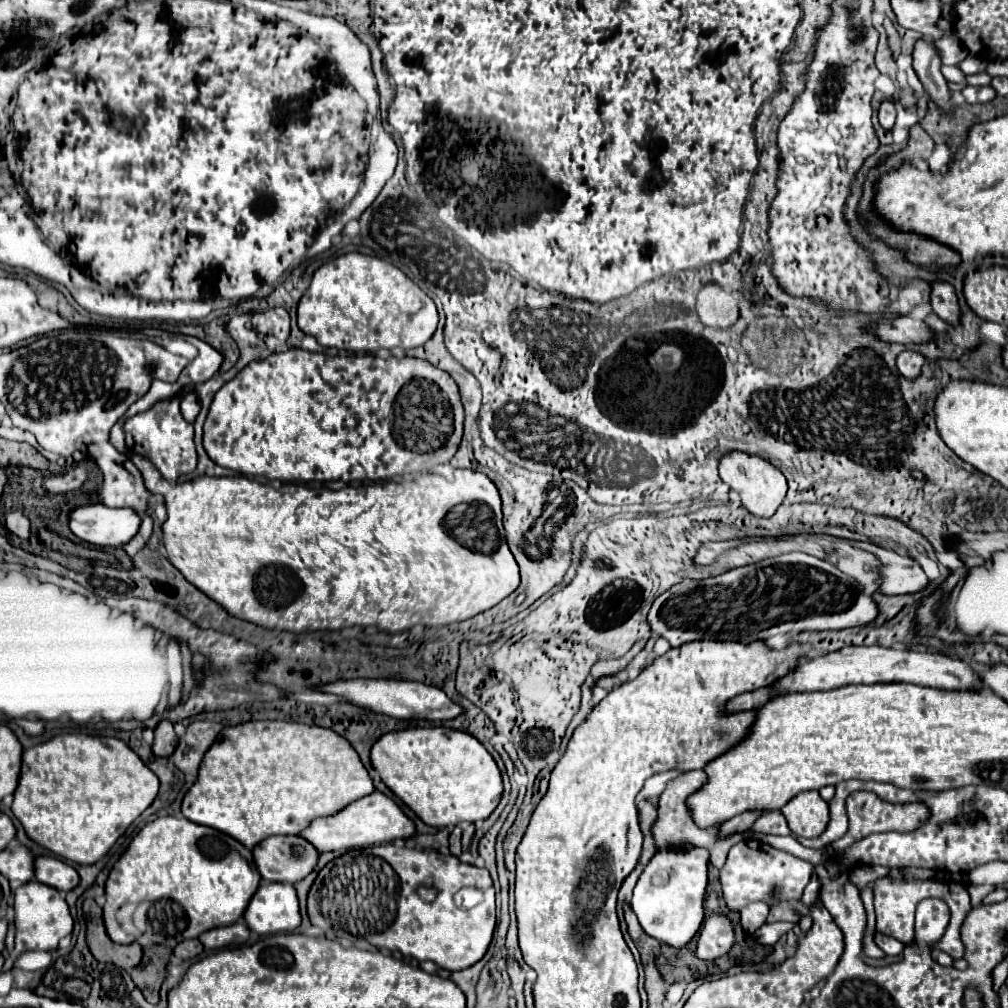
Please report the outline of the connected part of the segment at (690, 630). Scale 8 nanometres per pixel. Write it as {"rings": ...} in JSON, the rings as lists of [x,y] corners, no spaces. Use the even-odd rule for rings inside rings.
{"rings":[[[785,553],[779,557],[763,559],[753,565],[731,569],[723,575],[691,581],[685,579],[663,595],[659,595],[647,615],[651,631],[667,639],[671,647],[681,647],[691,641],[737,641],[753,643],[765,641],[779,633],[801,633],[801,631],[823,631],[823,629],[845,629],[857,627],[873,621],[877,617],[877,605],[871,595],[863,593],[863,587],[849,575],[841,573],[835,565],[805,555],[805,553]]]}

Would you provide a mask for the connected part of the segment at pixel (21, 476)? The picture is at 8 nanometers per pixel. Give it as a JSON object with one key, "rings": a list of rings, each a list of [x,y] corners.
{"rings":[[[9,467],[7,471],[9,475],[9,481],[7,481],[7,487],[5,487],[5,495],[9,499],[5,499],[5,503],[9,505],[7,509],[19,509],[23,511],[29,521],[31,521],[31,529],[37,529],[37,527],[49,527],[53,529],[55,533],[75,541],[75,543],[81,543],[69,529],[67,529],[67,517],[69,517],[69,511],[83,505],[83,503],[91,503],[91,499],[87,499],[87,491],[97,491],[99,483],[101,483],[101,477],[95,473],[95,471],[89,471],[89,479],[85,481],[85,489],[77,489],[73,491],[71,495],[65,495],[65,493],[57,493],[57,495],[51,495],[45,487],[43,487],[43,481],[45,477],[49,477],[51,473],[49,471],[39,471],[39,469],[31,469],[31,467]]]}

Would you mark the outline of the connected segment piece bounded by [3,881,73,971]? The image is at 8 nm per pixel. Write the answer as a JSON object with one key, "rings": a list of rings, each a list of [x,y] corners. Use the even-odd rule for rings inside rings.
{"rings":[[[39,881],[23,883],[19,889],[15,889],[15,949],[7,957],[3,971],[9,971],[15,963],[15,959],[25,951],[55,951],[59,947],[59,941],[73,931],[73,917],[69,911],[69,905],[65,903],[63,895],[55,891],[53,887],[47,887]]]}

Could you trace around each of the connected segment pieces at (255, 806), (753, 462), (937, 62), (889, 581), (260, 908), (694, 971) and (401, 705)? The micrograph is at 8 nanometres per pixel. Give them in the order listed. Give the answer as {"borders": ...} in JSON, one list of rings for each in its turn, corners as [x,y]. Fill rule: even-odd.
{"borders":[[[[247,721],[237,727],[225,727],[223,735],[205,753],[199,777],[183,799],[183,815],[199,825],[233,835],[245,847],[253,849],[271,835],[297,835],[317,817],[331,817],[351,801],[375,791],[373,779],[347,739],[331,729],[295,721]]],[[[733,451],[725,455],[719,461],[719,477],[741,495],[743,507],[751,511],[755,517],[771,517],[777,507],[783,503],[785,493],[787,493],[787,479],[779,469],[775,469],[769,461],[757,457],[757,455],[747,455],[741,451]]],[[[917,39],[915,47],[913,47],[913,69],[919,75],[921,83],[925,85],[927,93],[931,95],[931,99],[943,109],[949,111],[953,107],[951,95],[949,95],[949,87],[947,81],[941,73],[941,53],[935,47],[933,39]]],[[[855,543],[853,547],[875,555],[875,559],[879,561],[879,567],[875,571],[881,577],[881,583],[877,587],[877,591],[881,595],[917,593],[917,591],[925,589],[927,577],[915,559],[897,555],[895,551],[887,551],[883,547],[871,545],[871,543]]],[[[291,883],[259,887],[245,911],[245,921],[259,935],[297,929],[301,925],[301,909],[295,887]]],[[[691,941],[683,949],[673,949],[663,945],[661,955],[657,957],[657,969],[661,971],[667,985],[677,981],[695,981],[715,971],[715,965],[711,961],[699,961],[695,957],[693,947],[695,941]]],[[[351,679],[351,681],[337,681],[325,685],[321,691],[343,695],[347,701],[371,709],[375,713],[385,713],[389,717],[397,719],[427,719],[427,721],[449,721],[457,715],[465,713],[465,709],[459,703],[453,703],[445,695],[443,689],[431,687],[419,681],[405,681],[405,679]]]]}

